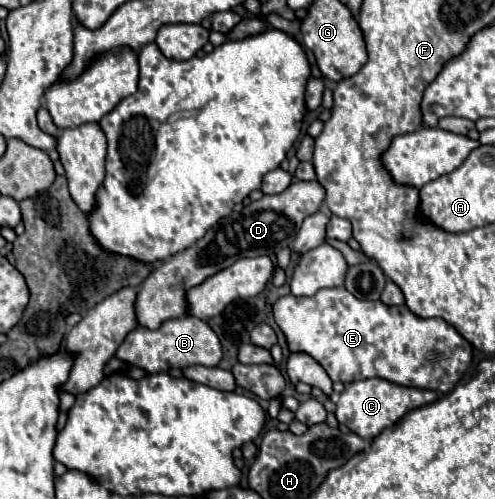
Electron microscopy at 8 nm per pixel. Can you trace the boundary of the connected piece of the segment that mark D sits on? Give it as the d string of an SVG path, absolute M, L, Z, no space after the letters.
M297 180L283 194L263 196L261 200L255 200L249 206L245 206L239 214L233 212L231 216L221 218L199 242L165 260L141 284L135 298L135 318L139 326L147 326L149 330L155 330L155 326L159 326L159 322L165 322L167 318L183 318L187 312L187 304L185 304L187 290L201 284L205 278L213 276L215 272L231 266L237 258L261 256L261 254L275 258L279 248L293 244L295 234L299 232L303 220L309 214L319 212L323 200L325 200L325 190L317 180L315 182Z

